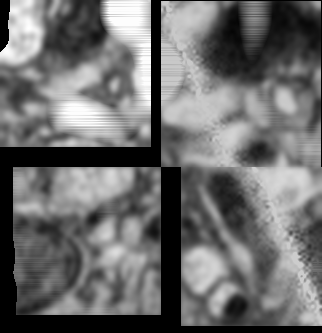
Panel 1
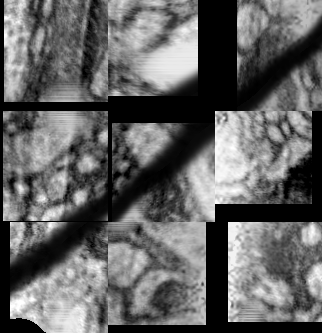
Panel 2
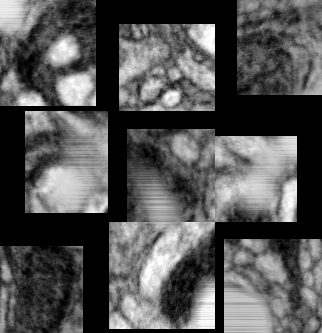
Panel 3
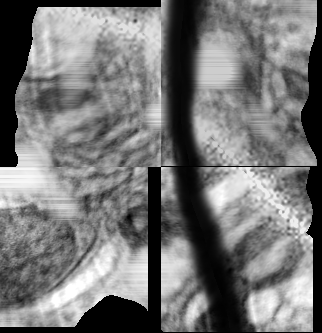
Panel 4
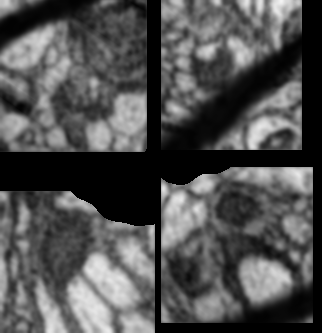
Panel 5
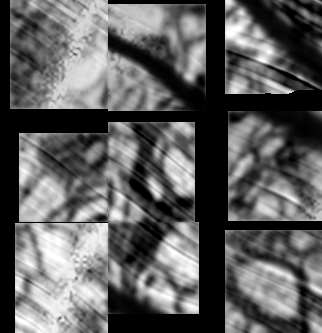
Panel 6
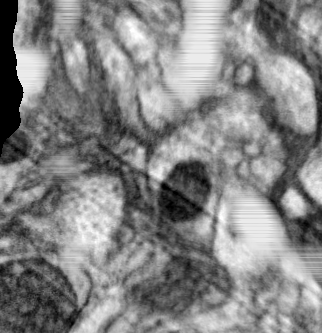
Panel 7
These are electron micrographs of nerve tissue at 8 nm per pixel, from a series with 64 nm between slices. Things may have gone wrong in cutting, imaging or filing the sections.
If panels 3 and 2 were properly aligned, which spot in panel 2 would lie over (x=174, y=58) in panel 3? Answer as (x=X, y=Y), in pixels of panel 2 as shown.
(x=84, y=142)

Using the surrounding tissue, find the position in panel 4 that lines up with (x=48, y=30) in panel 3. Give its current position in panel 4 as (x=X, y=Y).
(x=269, y=233)

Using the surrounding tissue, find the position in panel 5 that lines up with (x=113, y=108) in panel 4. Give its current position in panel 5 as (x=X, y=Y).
(x=181, y=13)

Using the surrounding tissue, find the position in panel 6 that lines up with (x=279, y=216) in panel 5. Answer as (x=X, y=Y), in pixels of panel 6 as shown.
(x=278, y=234)

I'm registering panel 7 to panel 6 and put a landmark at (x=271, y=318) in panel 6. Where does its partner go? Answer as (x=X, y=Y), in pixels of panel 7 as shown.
(x=286, y=130)

